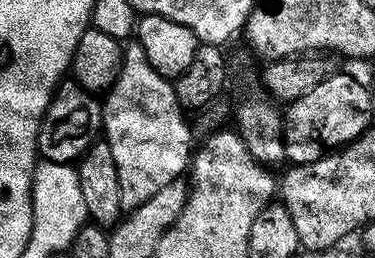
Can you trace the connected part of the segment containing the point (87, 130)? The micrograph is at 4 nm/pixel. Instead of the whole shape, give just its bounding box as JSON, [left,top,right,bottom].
[36,78,104,164]

